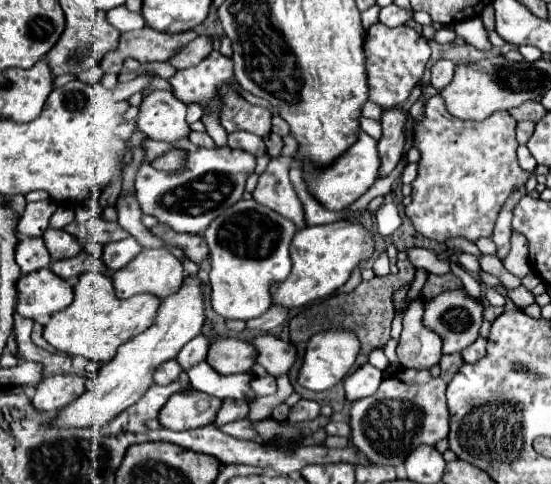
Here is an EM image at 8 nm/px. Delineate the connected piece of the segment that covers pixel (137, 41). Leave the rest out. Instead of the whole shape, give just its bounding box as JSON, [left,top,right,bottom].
[101,27,197,73]

